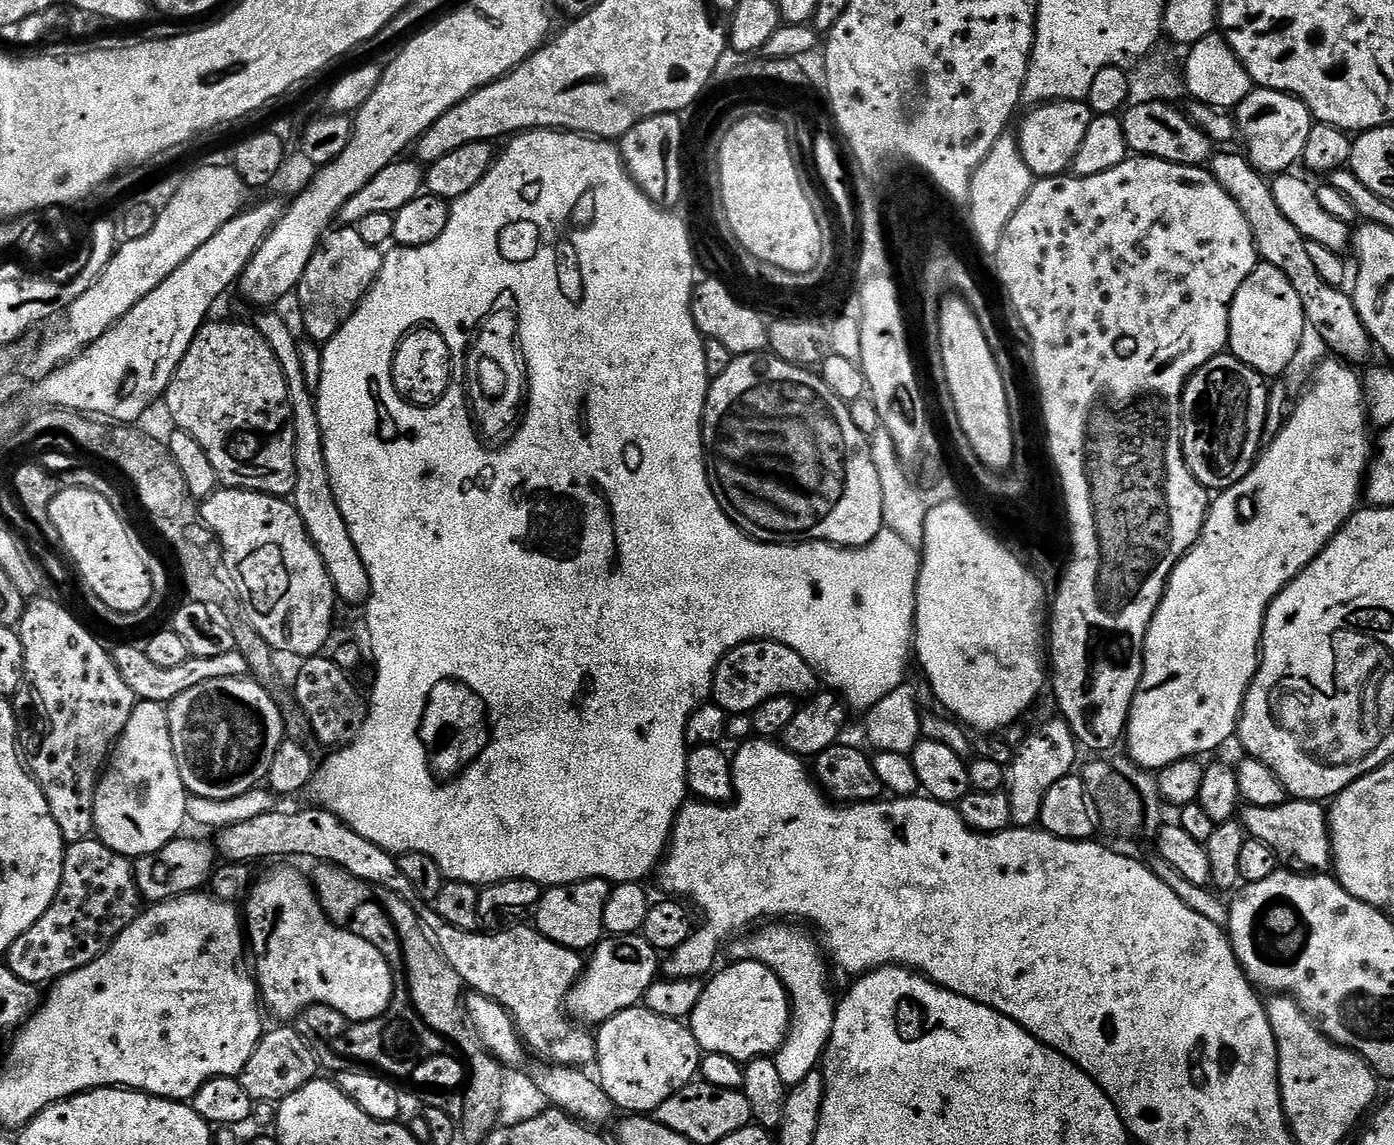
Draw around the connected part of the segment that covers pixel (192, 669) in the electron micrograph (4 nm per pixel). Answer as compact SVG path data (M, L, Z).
M120 644L117 648L113 647L111 653L114 666L118 666L118 674L122 674L122 682L130 686L137 701L145 700L165 706L171 704L174 698L178 698L178 694L186 694L186 690L191 690L193 686L202 686L202 682L249 675L246 658L242 658L242 654L237 651L218 654L218 658L189 656L186 662L182 662L182 666L158 666L150 662L143 647L135 648L132 644Z

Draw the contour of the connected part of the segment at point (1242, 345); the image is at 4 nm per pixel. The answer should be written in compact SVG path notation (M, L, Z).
M1263 262L1242 282L1230 310L1228 348L1231 355L1265 378L1280 378L1296 360L1296 351L1304 340L1306 321L1302 302L1282 270Z

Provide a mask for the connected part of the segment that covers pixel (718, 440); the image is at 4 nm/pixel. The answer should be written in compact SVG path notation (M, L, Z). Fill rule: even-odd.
M764 352L733 358L726 374L715 377L708 386L704 446L708 481L722 510L754 540L788 542L799 538L860 548L884 528L882 482L874 470L869 437L854 426L846 401L815 371Z

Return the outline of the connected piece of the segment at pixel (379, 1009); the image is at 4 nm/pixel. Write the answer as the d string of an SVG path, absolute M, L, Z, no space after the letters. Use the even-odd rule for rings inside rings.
M276 868L273 872L268 872L264 877L257 879L251 885L250 891L247 893L248 901L245 902L244 908L242 907L242 920L246 925L246 936L256 948L260 948L260 953L256 956L256 972L254 971L254 979L258 989L258 995L262 1001L263 1007L268 1008L277 1016L277 1021L288 1022L291 1016L299 1017L305 1008L310 1008L314 1004L323 1004L325 1008L331 1010L333 1013L339 1014L344 1017L348 1022L359 1022L361 1020L373 1020L378 1018L384 1012L388 1011L390 1002L392 1001L392 990L394 981L394 969L388 963L383 954L378 951L374 946L370 946L370 942L366 942L366 938L358 938L351 930L344 926L337 926L332 923L328 915L324 913L320 906L320 899L316 897L316 889L312 887L309 877L304 876L300 872L295 872L292 868Z

